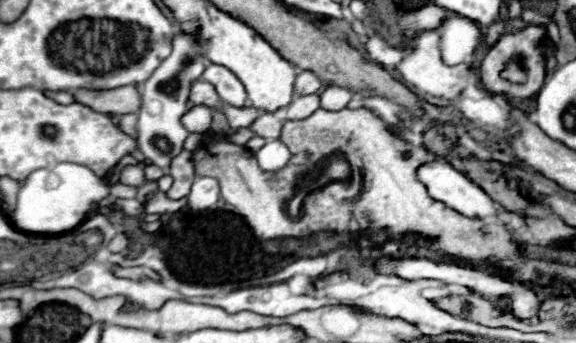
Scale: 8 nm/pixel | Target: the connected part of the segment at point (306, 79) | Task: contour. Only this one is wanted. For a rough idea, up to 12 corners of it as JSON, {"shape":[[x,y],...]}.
{"shape":[[310,70],[296,78],[296,94],[314,94],[322,80]]}

